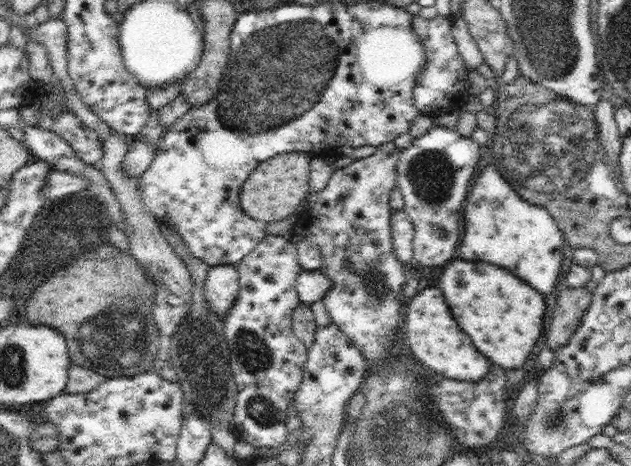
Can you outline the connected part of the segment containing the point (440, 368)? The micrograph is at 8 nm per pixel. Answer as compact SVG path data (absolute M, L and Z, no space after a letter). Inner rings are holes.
M426 288L422 292L417 292L412 298L407 300L405 304L406 312L403 314L403 340L408 352L413 354L416 360L419 360L424 366L432 368L434 372L446 376L446 378L454 378L454 380L462 380L474 382L482 380L482 376L486 376L486 372L490 370L490 362L486 356L482 356L472 340L468 340L466 332L460 330L460 326L456 324L456 320L450 314L448 304L444 302L442 290L440 288Z

